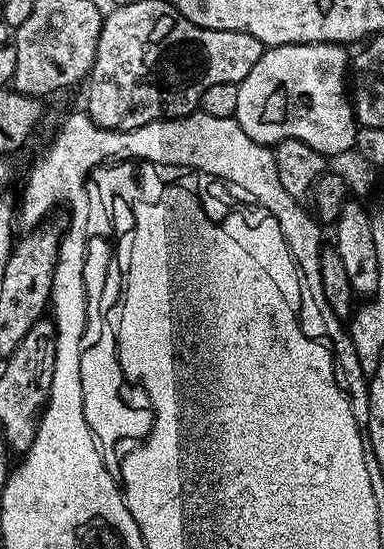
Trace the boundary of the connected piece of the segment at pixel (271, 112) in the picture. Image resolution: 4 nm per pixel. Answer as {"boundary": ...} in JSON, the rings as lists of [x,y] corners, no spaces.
{"boundary":[[[277,44],[268,47],[263,57],[238,84],[237,108],[233,119],[253,142],[274,146],[282,140],[300,140],[313,146],[325,158],[339,156],[355,148],[357,121],[349,95],[348,49],[341,44]]]}

